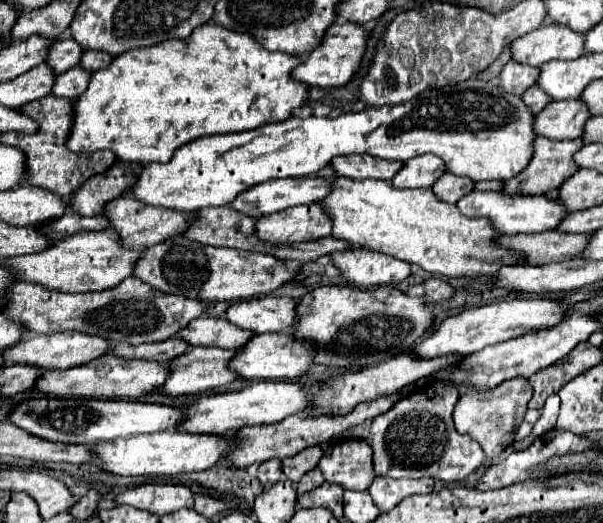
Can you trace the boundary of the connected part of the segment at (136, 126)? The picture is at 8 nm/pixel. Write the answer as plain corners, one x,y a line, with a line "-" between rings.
206,22
190,38
128,50
116,56
112,66
96,72
88,90
74,102
74,126
66,146
72,152
112,150
118,162
170,162
176,148
196,138
246,132
270,122
284,122
292,116
292,110
310,102
310,86
292,78
292,70
298,64
298,56
270,52
252,34

